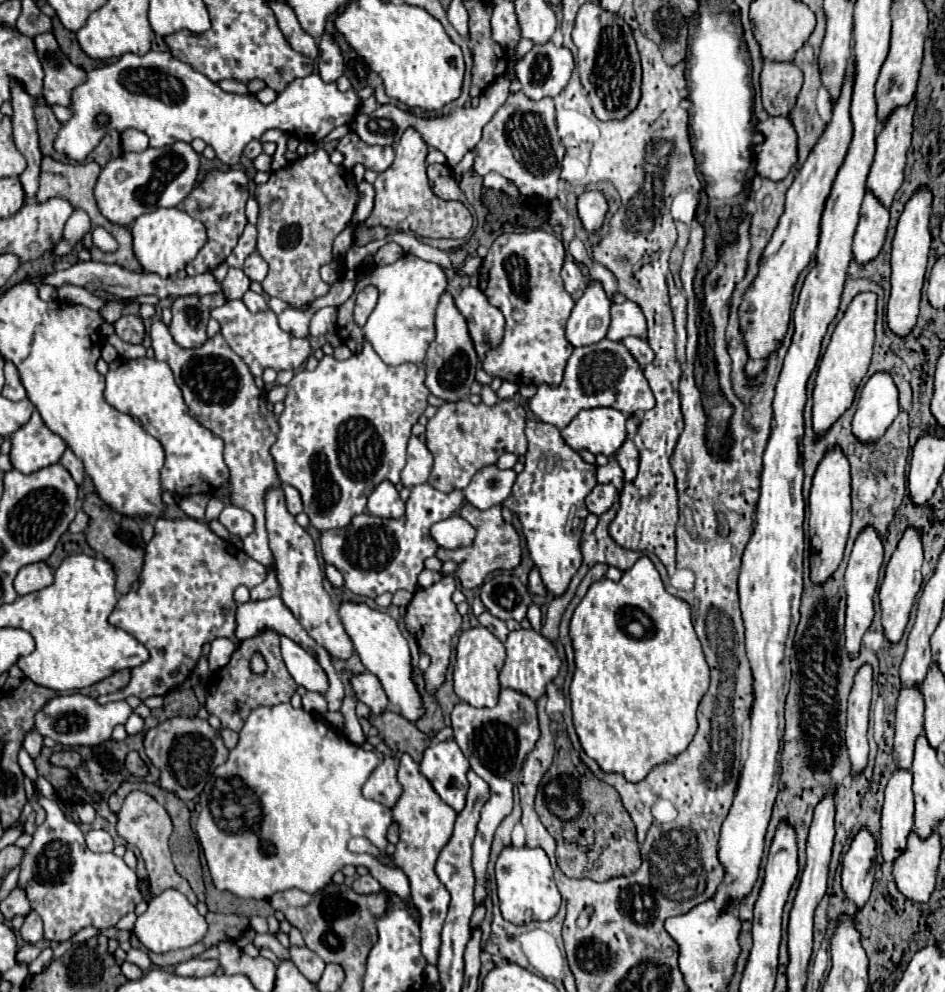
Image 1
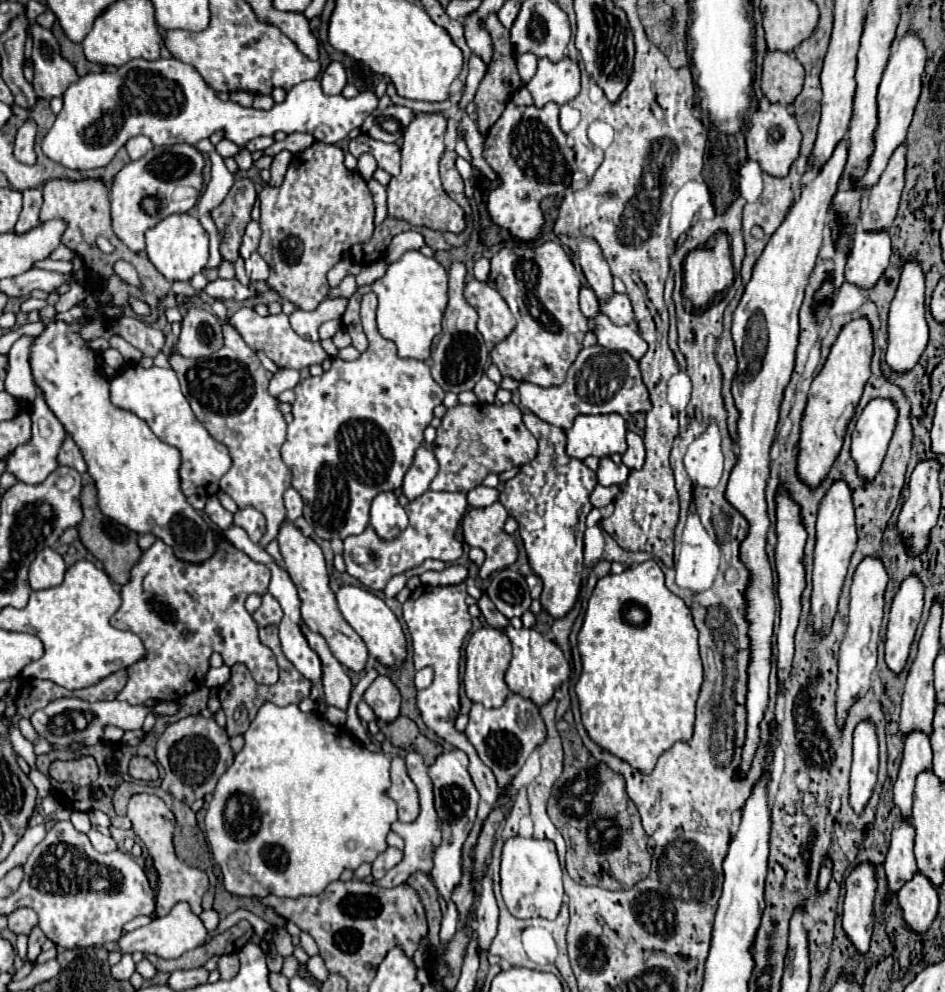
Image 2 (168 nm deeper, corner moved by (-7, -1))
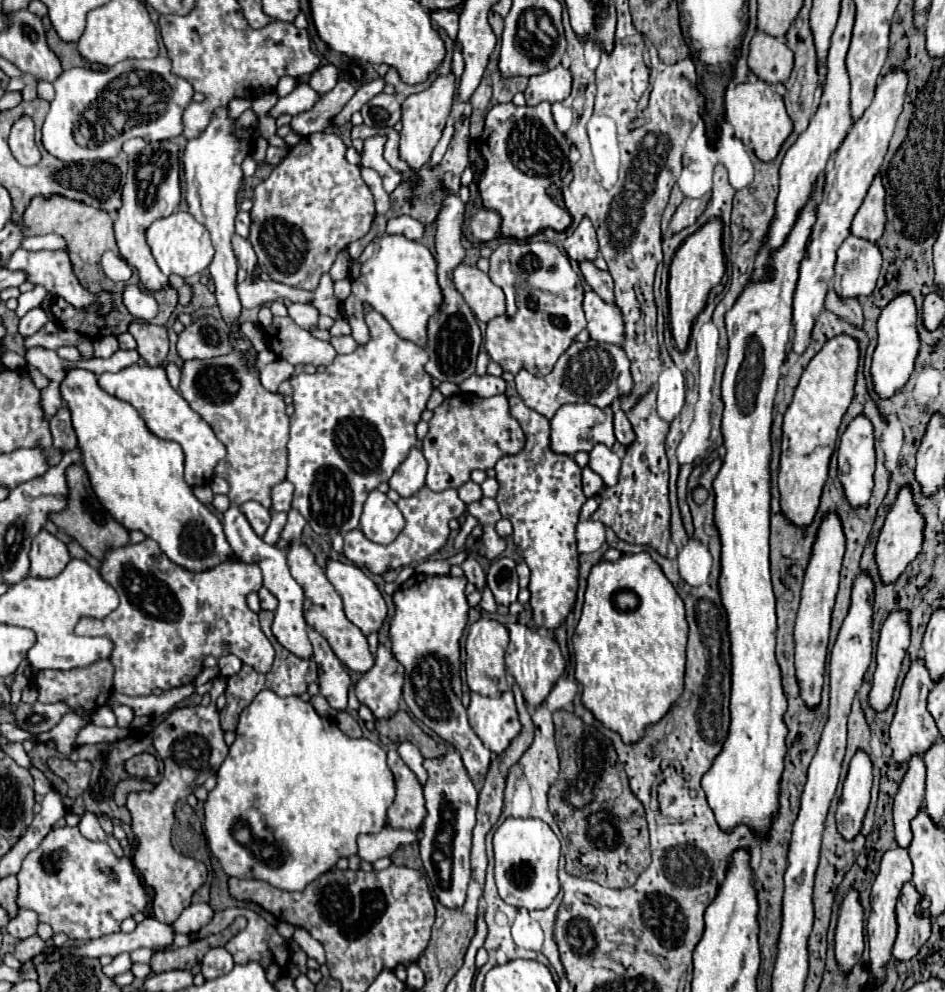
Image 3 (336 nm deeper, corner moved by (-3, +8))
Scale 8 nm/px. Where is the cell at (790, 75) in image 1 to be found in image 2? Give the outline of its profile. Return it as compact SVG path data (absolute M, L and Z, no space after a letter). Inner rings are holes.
M767 50L763 60L761 90L769 102L791 104L803 88L803 66L785 52Z

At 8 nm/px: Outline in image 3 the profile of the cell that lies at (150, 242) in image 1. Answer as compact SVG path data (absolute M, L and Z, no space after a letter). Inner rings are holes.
M175 211L169 217L151 223L151 227L147 229L147 245L151 247L151 253L159 269L165 275L179 275L179 277L201 273L205 267L209 267L215 253L207 229L191 213L185 211Z

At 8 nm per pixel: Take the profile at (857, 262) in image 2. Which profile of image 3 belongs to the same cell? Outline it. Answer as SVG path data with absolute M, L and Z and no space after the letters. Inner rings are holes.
M849 235L837 251L833 289L841 297L867 297L875 289L881 263L875 243Z

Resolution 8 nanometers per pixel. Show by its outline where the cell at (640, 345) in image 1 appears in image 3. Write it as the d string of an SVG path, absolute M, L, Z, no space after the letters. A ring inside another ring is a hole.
M593 289L585 291L583 311L587 319L587 331L593 341L623 345L625 327L619 307L605 303Z

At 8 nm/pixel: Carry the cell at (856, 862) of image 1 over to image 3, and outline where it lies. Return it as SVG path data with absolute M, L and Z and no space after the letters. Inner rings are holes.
M851 887L847 891L841 909L839 921L835 931L835 957L845 973L861 959L863 953L863 907L859 901L859 891Z

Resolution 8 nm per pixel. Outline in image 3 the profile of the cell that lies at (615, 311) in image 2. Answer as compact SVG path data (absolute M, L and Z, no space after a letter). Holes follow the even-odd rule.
M583 261L581 265L581 273L585 277L585 281L591 285L591 289L605 301L605 303L615 303L615 289L613 289L613 279L609 271L601 271L597 269L593 263Z

